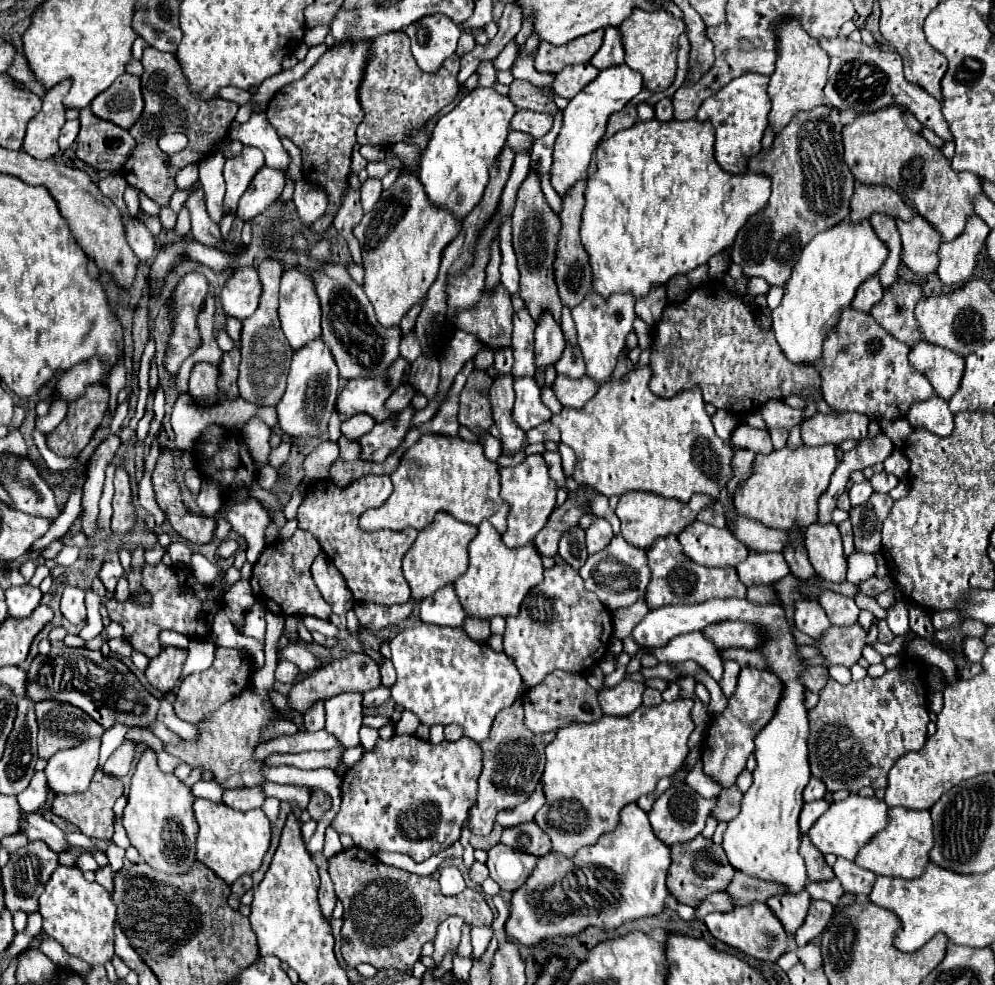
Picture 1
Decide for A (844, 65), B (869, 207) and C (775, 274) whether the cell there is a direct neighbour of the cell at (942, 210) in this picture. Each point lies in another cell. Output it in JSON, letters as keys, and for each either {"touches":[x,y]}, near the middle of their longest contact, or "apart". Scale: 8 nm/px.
{"A":{"touches":[881,108]},"B":{"touches":[891,189]},"C":{"touches":[844,157]}}

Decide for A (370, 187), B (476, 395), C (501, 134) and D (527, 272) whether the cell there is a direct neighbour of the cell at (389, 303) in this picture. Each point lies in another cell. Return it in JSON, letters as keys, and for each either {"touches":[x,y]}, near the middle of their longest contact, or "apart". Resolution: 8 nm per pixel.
{"A":{"touches":[375,204]},"B":"apart","C":{"touches":[433,202]},"D":"apart"}

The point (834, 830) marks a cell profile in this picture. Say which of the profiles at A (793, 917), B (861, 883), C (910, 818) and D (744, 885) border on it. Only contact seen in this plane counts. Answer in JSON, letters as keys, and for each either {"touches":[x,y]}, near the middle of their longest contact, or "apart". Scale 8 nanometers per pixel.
{"A":"apart","B":{"touches":[845,858]},"C":{"touches":[875,834]},"D":"apart"}

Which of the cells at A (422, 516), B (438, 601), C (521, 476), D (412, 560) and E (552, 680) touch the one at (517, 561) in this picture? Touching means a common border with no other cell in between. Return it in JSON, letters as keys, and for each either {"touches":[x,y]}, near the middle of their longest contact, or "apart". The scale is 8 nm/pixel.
{"A":{"touches":[491,525]},"B":{"touches":[459,600]},"C":{"touches":[513,547]},"D":{"touches":[467,555]},"E":"apart"}

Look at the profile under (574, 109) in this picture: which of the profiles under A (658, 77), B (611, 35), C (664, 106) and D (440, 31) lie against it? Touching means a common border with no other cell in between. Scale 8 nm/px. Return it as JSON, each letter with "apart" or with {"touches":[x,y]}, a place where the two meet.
{"A":{"touches":[635,70]},"B":{"touches":[612,66]},"C":"apart","D":"apart"}

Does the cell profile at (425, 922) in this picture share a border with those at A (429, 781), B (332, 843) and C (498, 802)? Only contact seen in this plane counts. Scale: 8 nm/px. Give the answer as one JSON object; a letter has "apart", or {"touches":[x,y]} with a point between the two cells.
{"A":{"touches":[364,849]},"B":{"touches":[335,854]},"C":"apart"}

